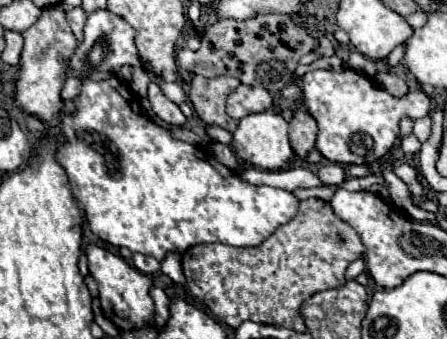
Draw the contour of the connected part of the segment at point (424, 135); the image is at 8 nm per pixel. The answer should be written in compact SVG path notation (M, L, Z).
M427 115L427 117L415 119L415 127L413 127L413 133L415 133L415 137L417 137L421 143L425 143L425 141L429 139L429 135L431 135L431 117Z

